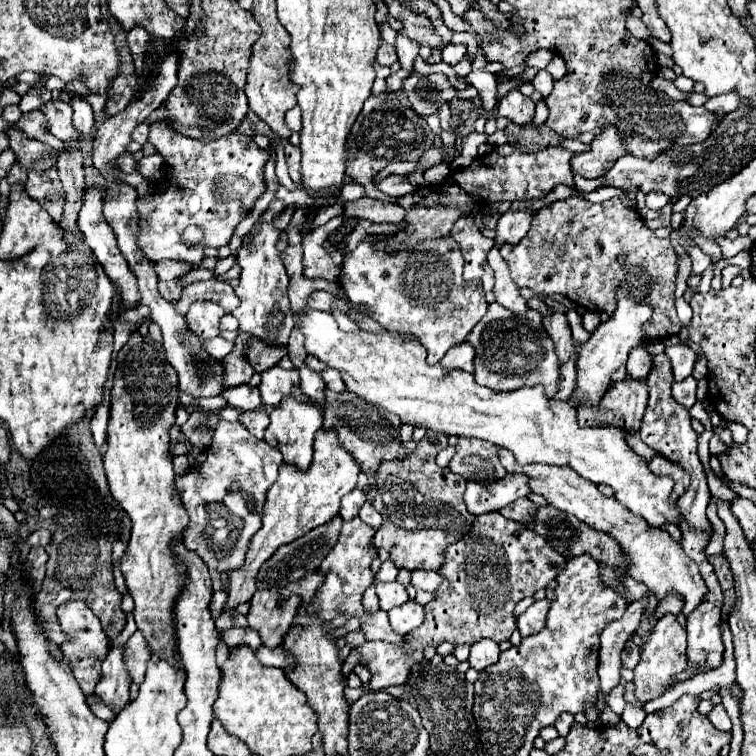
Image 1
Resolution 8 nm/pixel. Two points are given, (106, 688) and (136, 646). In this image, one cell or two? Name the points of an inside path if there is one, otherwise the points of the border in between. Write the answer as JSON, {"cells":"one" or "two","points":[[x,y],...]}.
{"cells":"two","points":[[125,646],[126,668],[129,670],[132,682]]}

